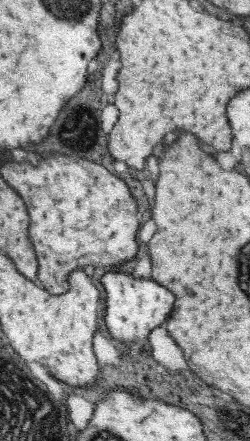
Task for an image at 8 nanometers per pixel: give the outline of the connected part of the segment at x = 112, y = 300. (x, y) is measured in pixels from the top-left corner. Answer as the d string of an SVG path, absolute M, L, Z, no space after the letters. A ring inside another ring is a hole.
M109 270L101 278L101 282L108 294L105 302L105 324L109 334L119 342L135 342L141 338L148 338L149 333L161 326L171 308L173 308L173 294L161 288L153 280L135 280L133 276L118 270Z

